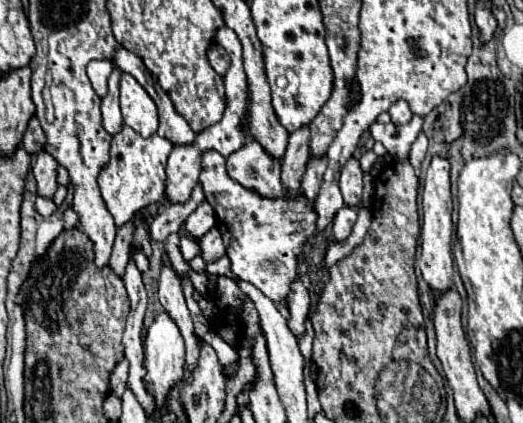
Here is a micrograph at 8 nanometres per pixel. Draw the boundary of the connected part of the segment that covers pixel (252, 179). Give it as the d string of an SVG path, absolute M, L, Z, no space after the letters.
M256 140L230 154L226 168L236 182L262 196L280 196L284 190L280 182L280 160L272 158Z

